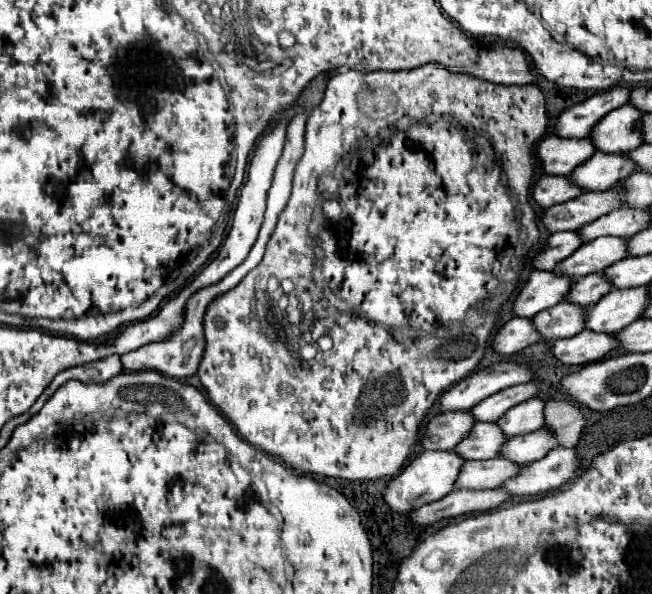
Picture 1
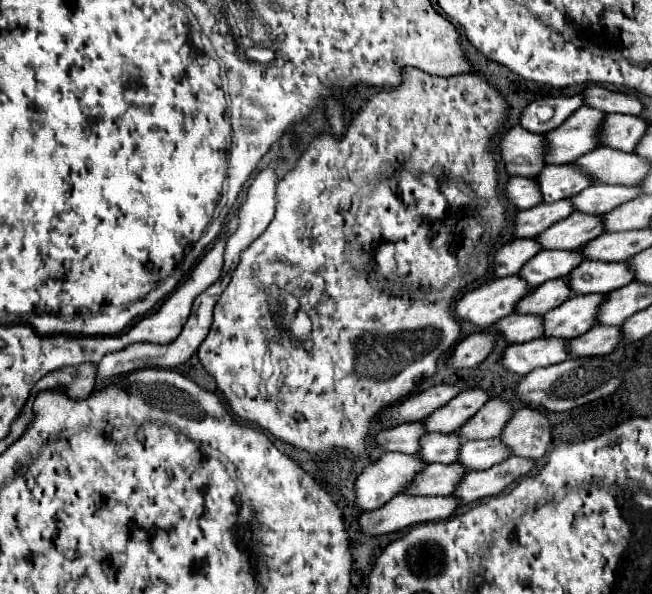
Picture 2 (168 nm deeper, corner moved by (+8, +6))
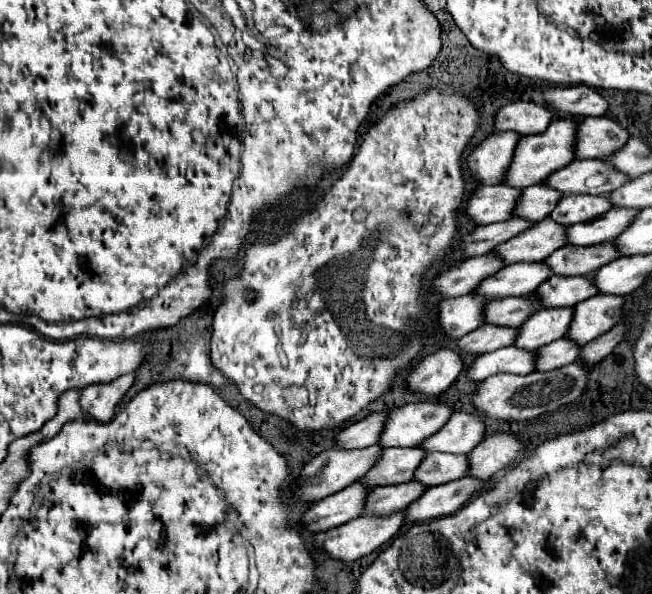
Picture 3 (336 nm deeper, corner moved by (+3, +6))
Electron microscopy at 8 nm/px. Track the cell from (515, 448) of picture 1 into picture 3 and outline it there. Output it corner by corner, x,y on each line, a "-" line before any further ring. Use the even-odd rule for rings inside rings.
429,453
425,459
419,463
415,469
413,481
425,485
425,487
435,487
449,483
453,479
461,479
467,475
469,461
467,455
449,455
449,453

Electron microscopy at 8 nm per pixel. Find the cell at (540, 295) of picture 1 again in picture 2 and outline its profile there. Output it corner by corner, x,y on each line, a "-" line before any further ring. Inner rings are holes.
518,275
496,279
488,285
482,285
480,289
468,291
456,303
456,317
460,321
470,321
482,329
488,329
502,317
512,315
516,303
528,291
532,289

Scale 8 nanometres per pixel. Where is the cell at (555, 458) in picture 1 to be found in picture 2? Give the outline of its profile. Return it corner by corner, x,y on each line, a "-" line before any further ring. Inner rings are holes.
508,457
490,469
466,473
464,479
460,481
460,485
456,487
454,495
458,495
462,499
462,503
498,495
506,487
510,487
514,481
522,479
524,475
530,475
534,467
536,467
536,463
532,463
532,459

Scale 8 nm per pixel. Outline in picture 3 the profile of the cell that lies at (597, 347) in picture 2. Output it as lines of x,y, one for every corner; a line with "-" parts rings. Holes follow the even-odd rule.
557,339
535,351
535,371
553,371
579,359
581,347
569,339

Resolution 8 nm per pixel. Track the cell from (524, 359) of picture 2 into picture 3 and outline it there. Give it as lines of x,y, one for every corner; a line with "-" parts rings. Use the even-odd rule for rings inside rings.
515,345
497,349
493,353
479,355
471,367
467,369
467,379
471,381
483,381
497,373
515,373
515,375
527,375
533,371
535,353
519,349

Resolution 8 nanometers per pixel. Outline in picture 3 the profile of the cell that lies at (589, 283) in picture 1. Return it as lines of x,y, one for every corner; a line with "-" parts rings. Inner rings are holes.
505,297
489,301
483,307
483,323
503,325
503,327
521,327
521,323
539,309
533,297

